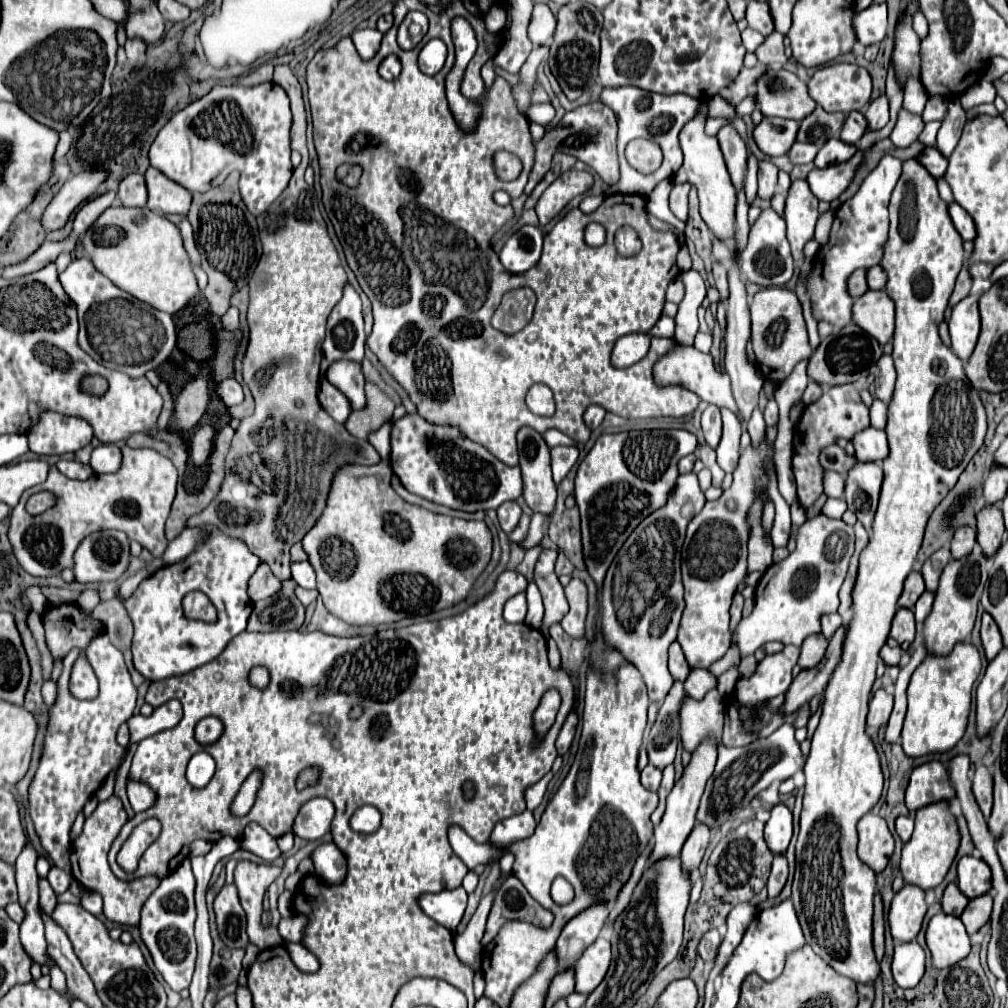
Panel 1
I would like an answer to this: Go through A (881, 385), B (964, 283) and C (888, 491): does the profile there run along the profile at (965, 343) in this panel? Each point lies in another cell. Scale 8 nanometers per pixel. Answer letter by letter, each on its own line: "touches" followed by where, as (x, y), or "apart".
A: apart
B: touches (961, 299)
C: touches (956, 355)

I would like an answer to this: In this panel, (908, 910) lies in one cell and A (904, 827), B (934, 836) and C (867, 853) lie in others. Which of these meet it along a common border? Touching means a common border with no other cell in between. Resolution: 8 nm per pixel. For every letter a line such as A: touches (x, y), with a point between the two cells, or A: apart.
A: apart
B: touches (917, 885)
C: apart

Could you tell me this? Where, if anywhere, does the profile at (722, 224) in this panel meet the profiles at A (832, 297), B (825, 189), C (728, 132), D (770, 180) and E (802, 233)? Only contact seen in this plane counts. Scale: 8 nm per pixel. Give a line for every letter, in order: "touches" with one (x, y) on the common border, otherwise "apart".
A: apart
B: apart
C: touches (726, 164)
D: apart
E: apart

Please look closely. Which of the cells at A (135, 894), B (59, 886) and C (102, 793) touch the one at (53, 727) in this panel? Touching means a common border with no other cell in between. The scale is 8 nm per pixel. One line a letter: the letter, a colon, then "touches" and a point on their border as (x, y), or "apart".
A: touches (69, 858)
B: touches (61, 868)
C: touches (103, 781)

